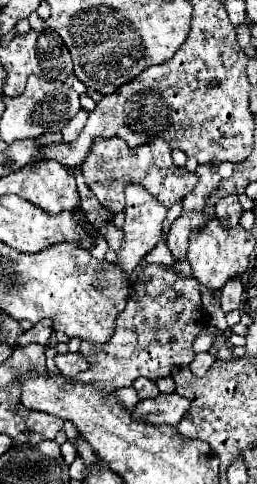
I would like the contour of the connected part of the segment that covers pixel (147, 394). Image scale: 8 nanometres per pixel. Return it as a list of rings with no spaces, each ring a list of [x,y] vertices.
[[[137,378],[137,380],[133,382],[133,388],[137,390],[139,398],[155,398],[155,396],[159,394],[155,382],[153,382],[153,380],[147,380],[147,378]]]

